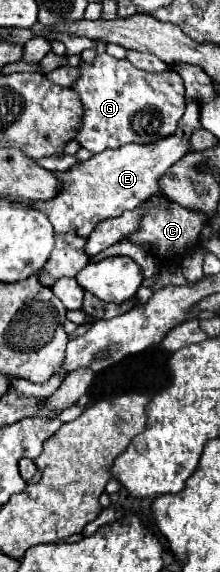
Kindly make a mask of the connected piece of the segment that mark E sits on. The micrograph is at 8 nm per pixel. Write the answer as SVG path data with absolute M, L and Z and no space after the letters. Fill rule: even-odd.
M193 100L187 104L177 130L171 136L151 144L129 144L117 150L105 150L101 154L95 154L91 160L77 164L69 172L57 174L63 186L61 194L49 202L35 202L35 208L49 216L57 234L71 232L87 238L103 220L117 218L125 210L133 210L153 194L159 194L159 180L175 162L191 152L189 140L197 128L201 128L199 102Z

